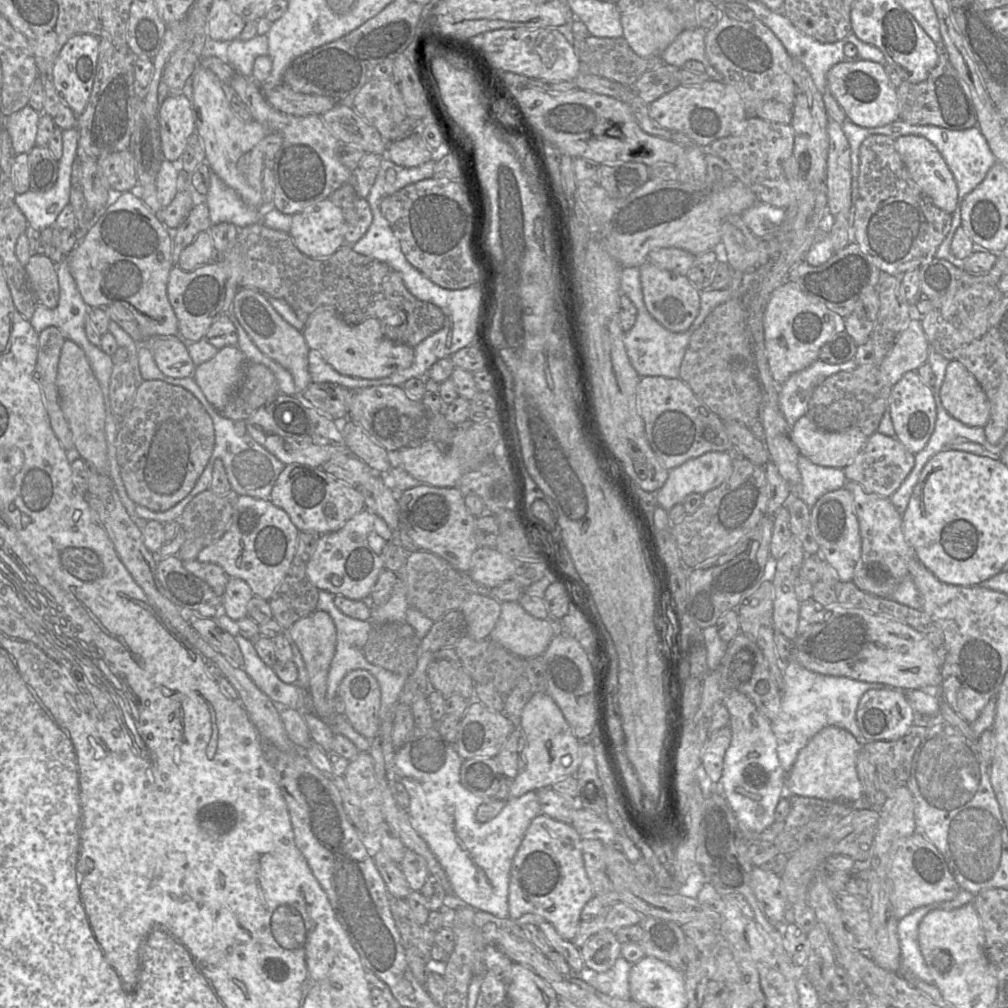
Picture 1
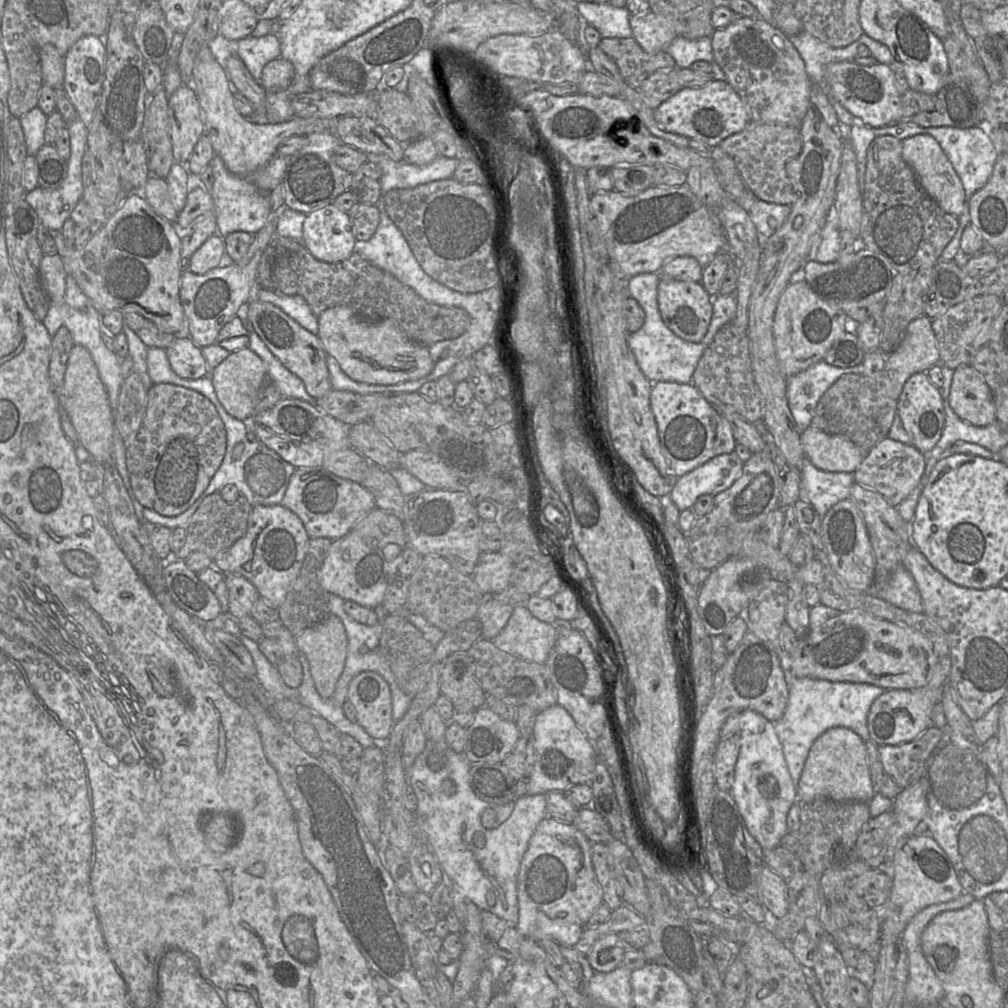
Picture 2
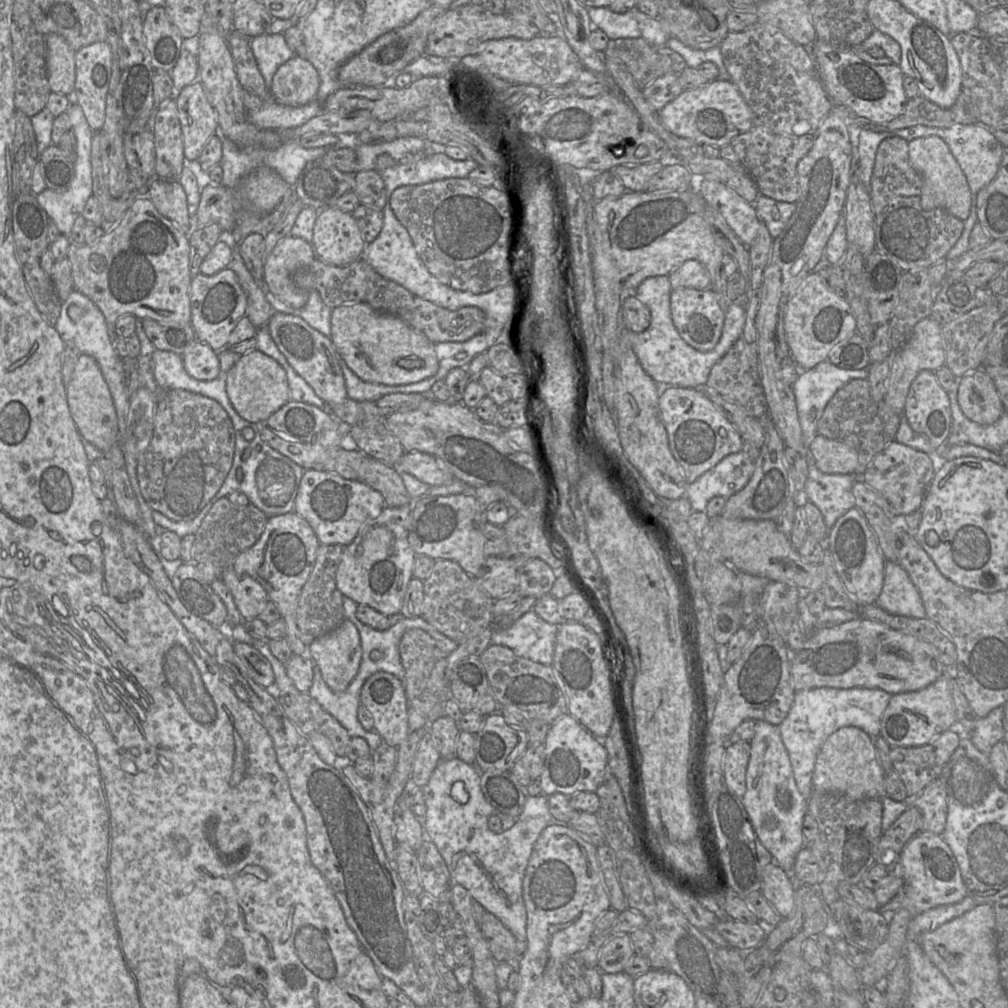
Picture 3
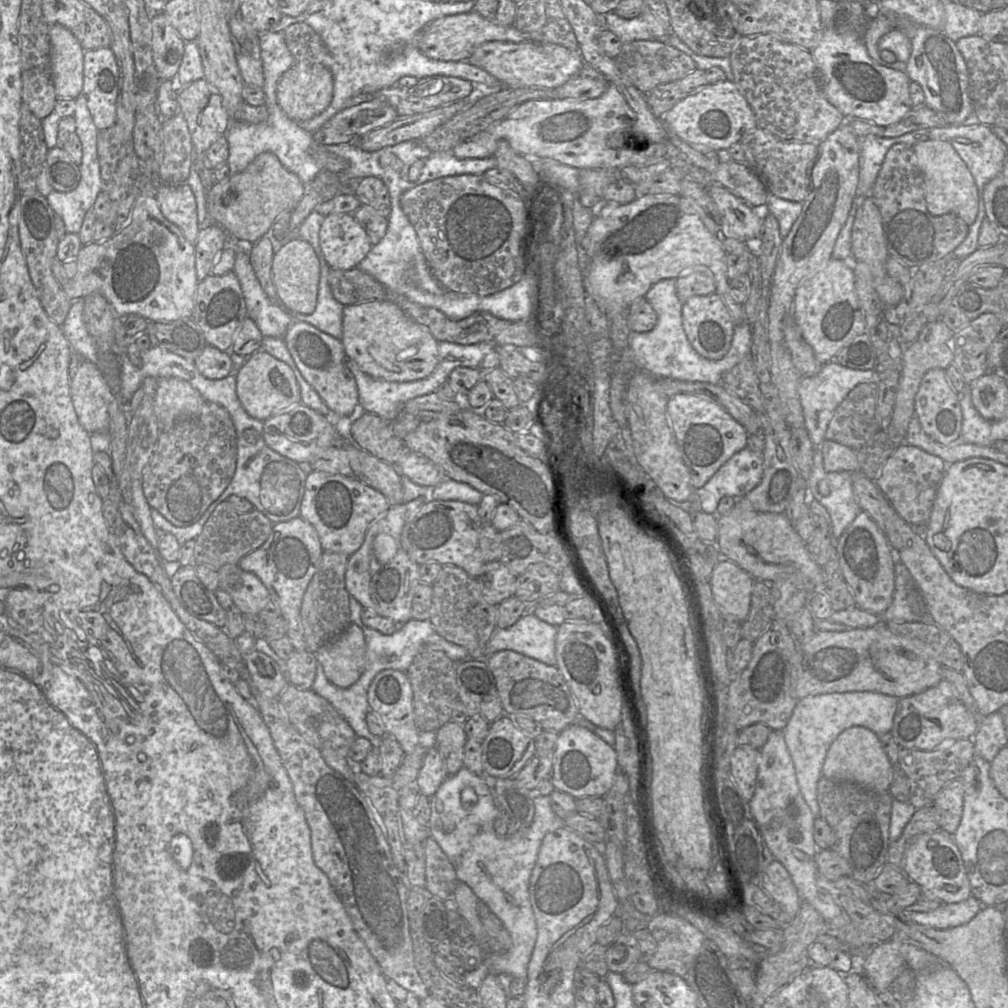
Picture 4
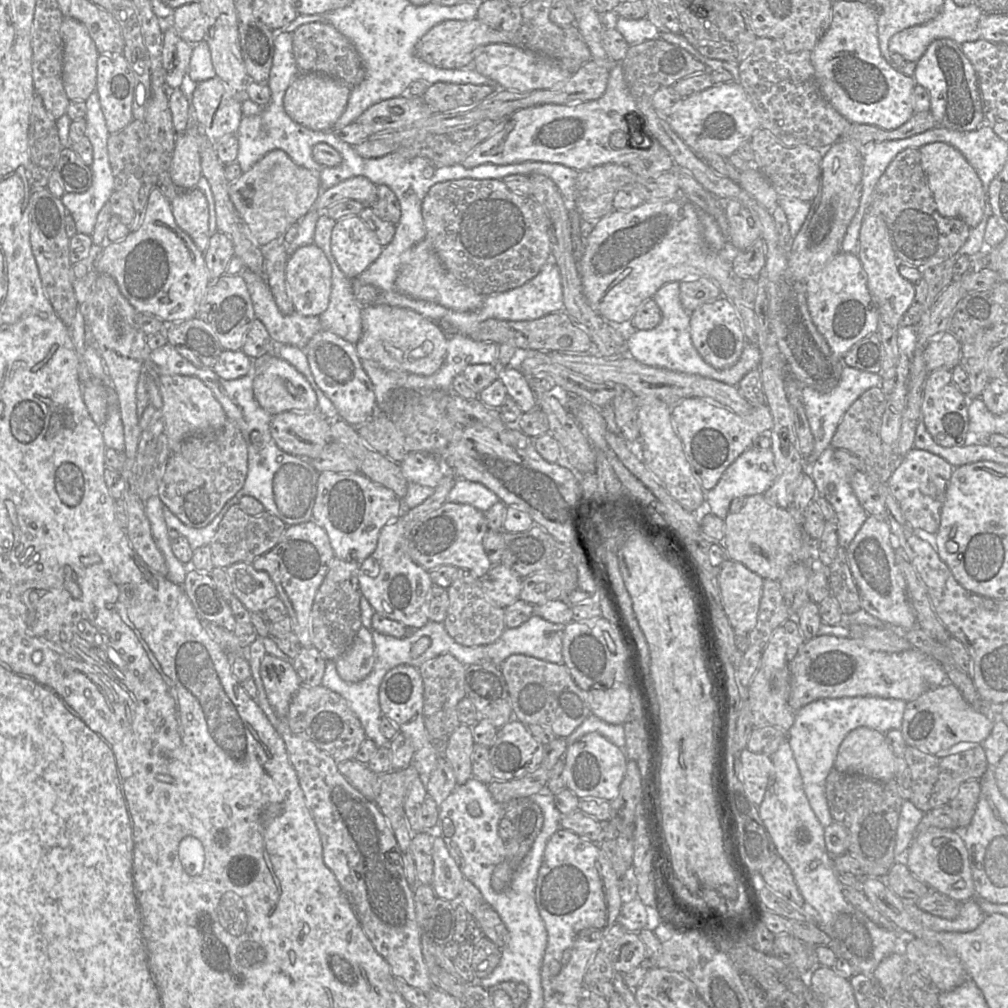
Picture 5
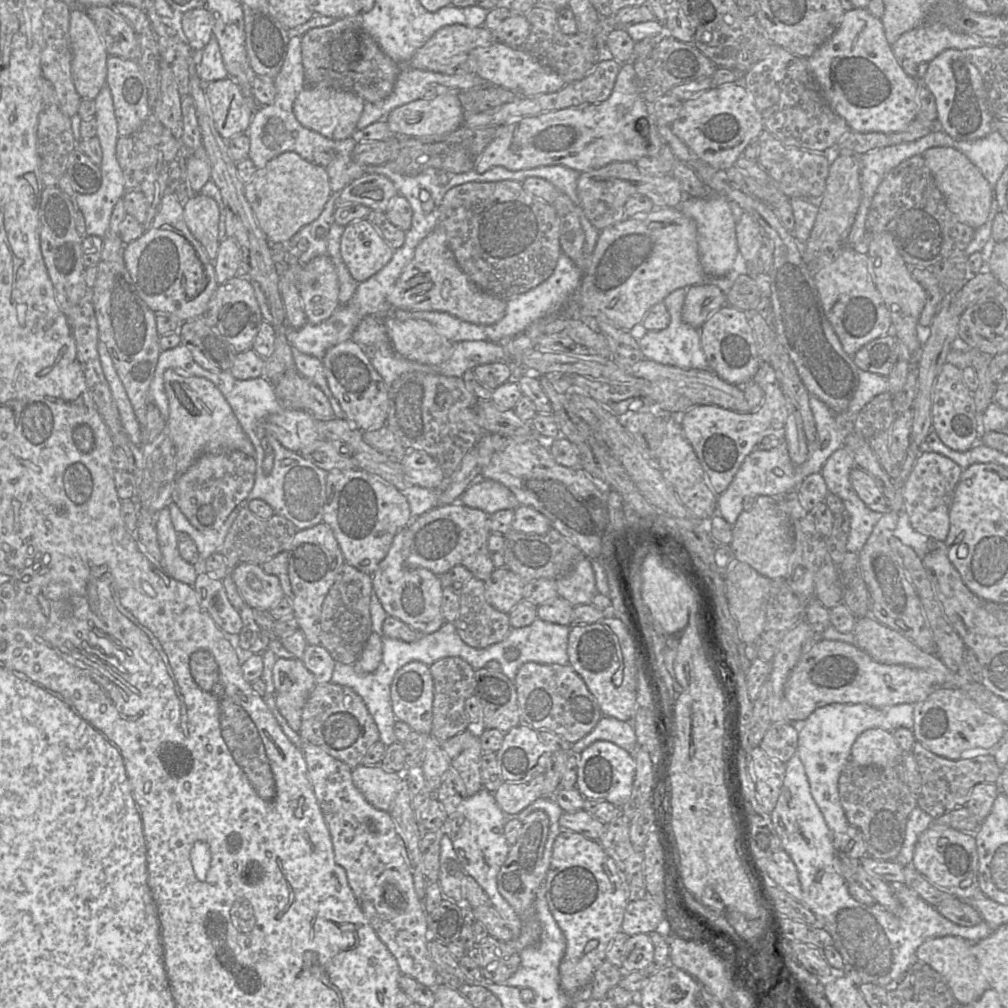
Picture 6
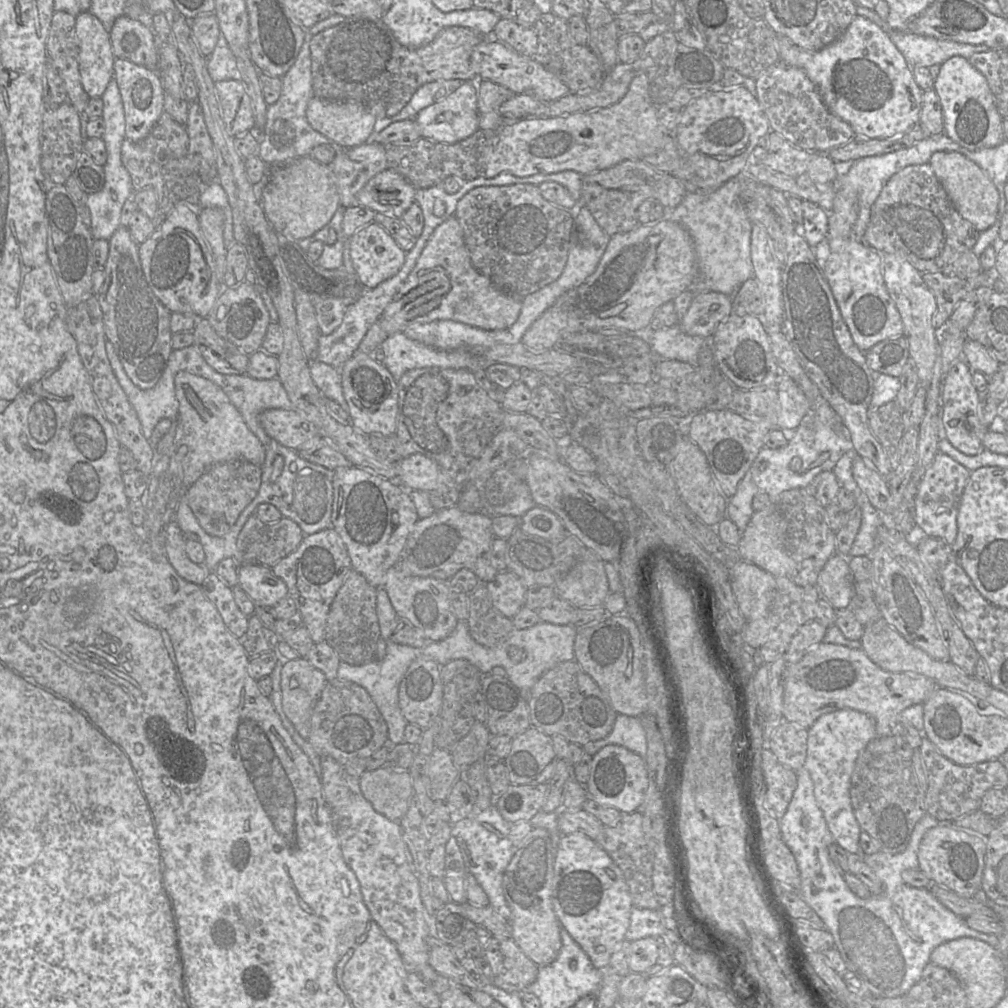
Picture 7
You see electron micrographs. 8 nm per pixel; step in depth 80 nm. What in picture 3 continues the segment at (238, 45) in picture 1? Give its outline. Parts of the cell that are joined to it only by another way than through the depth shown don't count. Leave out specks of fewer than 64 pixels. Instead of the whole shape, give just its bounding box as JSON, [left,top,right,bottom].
[250,33,294,89]

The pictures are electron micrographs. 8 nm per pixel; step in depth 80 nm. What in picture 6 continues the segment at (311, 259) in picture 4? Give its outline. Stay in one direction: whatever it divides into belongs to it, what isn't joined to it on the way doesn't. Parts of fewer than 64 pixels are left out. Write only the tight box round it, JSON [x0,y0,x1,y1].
[299,256,340,324]

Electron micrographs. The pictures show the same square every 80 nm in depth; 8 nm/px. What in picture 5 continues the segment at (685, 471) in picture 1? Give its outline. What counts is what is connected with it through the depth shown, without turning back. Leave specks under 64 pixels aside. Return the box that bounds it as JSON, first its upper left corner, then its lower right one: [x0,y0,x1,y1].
[705,448,776,520]

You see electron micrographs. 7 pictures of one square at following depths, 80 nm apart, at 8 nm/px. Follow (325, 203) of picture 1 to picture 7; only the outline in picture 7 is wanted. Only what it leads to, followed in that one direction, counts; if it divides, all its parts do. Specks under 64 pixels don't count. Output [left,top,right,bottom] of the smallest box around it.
[347,222,406,288]

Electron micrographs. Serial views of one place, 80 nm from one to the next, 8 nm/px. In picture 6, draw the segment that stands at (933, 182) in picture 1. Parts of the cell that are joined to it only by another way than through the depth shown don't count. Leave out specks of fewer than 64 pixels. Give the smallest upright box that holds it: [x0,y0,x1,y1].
[923,147,993,229]

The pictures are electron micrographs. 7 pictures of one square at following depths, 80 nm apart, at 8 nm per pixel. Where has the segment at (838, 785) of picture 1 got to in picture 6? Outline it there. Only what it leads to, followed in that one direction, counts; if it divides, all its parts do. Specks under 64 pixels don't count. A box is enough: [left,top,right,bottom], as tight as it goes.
[850,728,901,768]

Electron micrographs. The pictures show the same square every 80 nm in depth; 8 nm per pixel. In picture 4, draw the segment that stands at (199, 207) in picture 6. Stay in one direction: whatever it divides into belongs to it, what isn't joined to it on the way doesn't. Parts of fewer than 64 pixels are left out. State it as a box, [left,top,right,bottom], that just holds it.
[155,184,201,243]

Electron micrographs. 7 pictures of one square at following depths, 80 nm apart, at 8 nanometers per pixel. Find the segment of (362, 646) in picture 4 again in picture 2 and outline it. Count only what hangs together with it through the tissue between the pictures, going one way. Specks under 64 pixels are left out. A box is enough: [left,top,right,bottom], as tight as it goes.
[295,614,348,698]

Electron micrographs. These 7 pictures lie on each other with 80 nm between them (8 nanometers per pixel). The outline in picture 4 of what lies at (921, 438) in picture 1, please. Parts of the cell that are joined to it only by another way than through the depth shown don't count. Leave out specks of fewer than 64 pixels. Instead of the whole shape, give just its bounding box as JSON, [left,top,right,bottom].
[914,369,966,445]

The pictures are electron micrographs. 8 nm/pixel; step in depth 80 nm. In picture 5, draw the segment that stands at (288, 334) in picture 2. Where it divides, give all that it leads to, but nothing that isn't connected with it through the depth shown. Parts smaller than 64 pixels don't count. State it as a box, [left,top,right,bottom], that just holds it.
[302,330,376,427]

